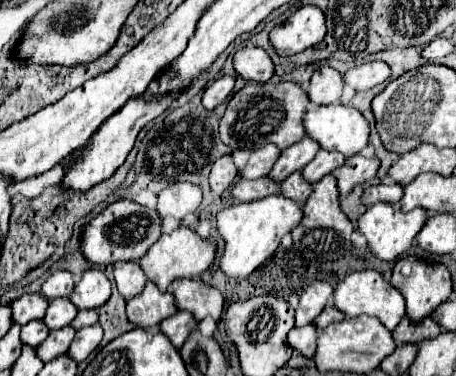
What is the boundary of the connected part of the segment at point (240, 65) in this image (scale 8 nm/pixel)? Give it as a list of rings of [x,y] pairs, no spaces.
[[[244,47],[234,55],[234,71],[244,79],[266,83],[274,75],[274,65],[264,49]]]

